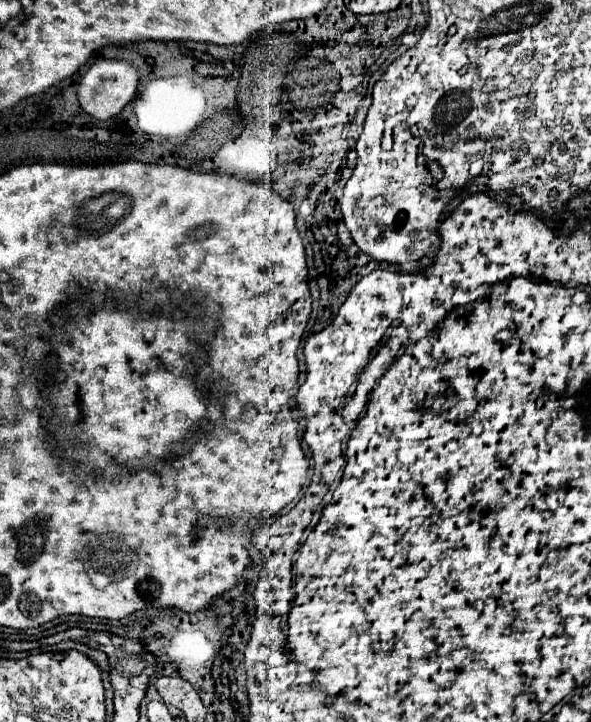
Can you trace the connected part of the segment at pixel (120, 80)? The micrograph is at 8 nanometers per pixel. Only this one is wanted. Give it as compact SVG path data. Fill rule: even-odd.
M100 59L82 77L82 83L78 87L78 101L82 111L88 113L90 117L98 121L110 121L124 109L124 105L128 105L136 97L136 89L138 89L138 71L130 63L116 59Z

